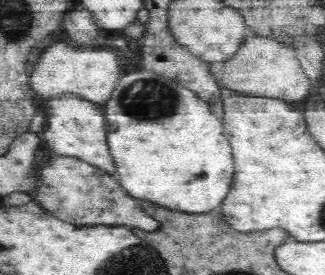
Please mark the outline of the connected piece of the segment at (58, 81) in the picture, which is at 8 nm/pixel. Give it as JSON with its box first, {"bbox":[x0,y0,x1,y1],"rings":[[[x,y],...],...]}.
{"bbox":[30,41,123,103],"rings":[[[70,41],[55,42],[45,48],[30,72],[30,87],[44,99],[63,92],[76,92],[87,100],[105,103],[123,72],[113,51],[107,46],[73,45]]]}

